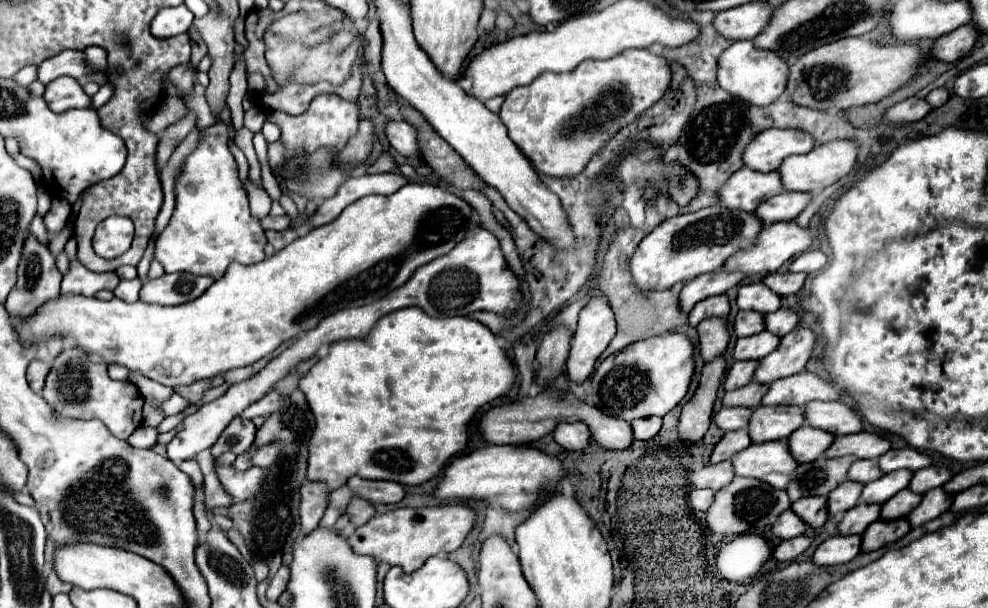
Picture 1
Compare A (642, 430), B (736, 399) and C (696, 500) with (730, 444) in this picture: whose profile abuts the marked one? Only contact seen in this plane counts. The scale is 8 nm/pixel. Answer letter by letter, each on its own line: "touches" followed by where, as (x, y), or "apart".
A: apart
B: apart
C: apart

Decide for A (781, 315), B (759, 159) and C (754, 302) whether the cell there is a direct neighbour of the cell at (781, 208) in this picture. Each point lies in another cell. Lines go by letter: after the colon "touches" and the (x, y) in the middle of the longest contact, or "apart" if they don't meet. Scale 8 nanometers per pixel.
A: apart
B: apart
C: apart

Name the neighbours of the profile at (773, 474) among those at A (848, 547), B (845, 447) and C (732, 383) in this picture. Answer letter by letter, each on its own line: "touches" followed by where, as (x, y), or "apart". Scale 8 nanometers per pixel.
A: apart
B: apart
C: apart

